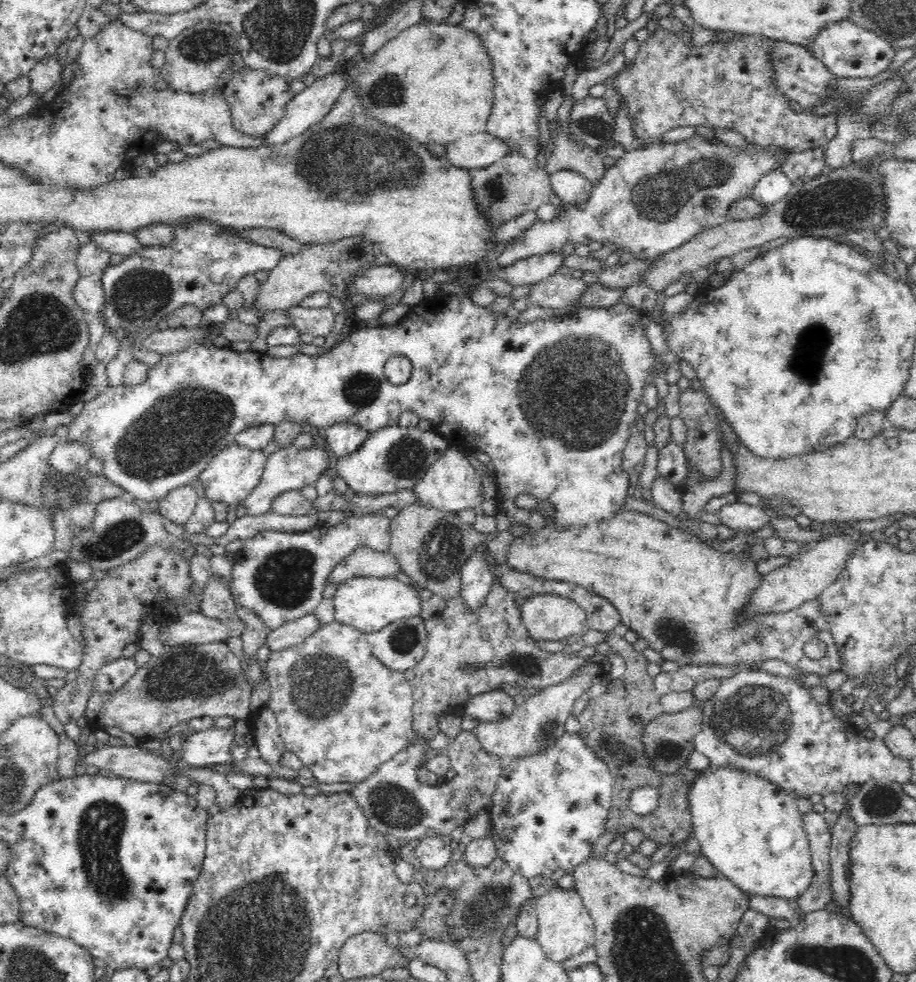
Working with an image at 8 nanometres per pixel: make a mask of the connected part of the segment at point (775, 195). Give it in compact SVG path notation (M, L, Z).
M781 169L764 174L751 192L751 198L756 200L764 209L776 204L788 196L794 183Z

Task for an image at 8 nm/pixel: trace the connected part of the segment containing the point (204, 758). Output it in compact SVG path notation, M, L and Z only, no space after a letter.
M210 727L184 736L182 758L192 766L234 763L234 727Z

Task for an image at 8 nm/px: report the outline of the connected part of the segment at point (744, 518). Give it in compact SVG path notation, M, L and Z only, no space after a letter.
M739 501L722 506L719 518L722 524L738 532L758 532L772 520L762 508Z

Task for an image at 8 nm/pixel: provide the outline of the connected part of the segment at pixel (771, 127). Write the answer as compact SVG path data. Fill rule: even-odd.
M651 26L651 32L645 42L639 46L639 52L630 66L616 74L615 85L620 90L623 102L621 107L628 109L628 116L636 140L656 141L666 132L679 127L705 126L720 130L730 128L740 132L749 143L761 146L788 147L795 153L820 146L826 147L835 140L838 133L837 119L834 115L825 117L802 114L790 108L789 102L774 87L771 81L769 50L775 41L766 38L738 35L728 45L706 43L700 48L689 46L690 37L676 37L659 27Z

